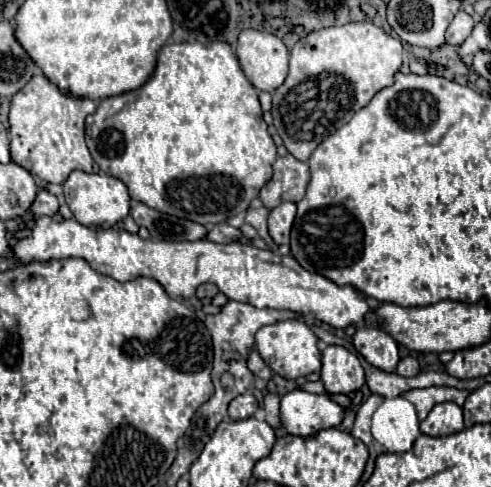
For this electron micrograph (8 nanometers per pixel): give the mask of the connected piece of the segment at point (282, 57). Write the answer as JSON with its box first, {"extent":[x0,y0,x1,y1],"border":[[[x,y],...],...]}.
{"extent":[237,29,289,91],"border":[[[243,29],[237,41],[237,57],[245,77],[259,91],[275,91],[287,77],[289,49],[285,43],[257,29]]]}

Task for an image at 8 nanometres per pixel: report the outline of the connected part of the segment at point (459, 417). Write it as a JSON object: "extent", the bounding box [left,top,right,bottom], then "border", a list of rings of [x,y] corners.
{"extent":[421,403,463,437],"border":[[[441,403],[431,409],[427,419],[421,423],[421,433],[439,437],[439,435],[451,435],[461,431],[463,425],[463,409],[453,403]]]}

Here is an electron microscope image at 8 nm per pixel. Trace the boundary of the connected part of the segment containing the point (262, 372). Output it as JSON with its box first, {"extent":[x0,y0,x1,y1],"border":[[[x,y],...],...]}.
{"extent":[247,347,271,381],"border":[[[251,347],[251,351],[249,351],[247,367],[249,367],[249,371],[251,371],[255,377],[259,377],[259,379],[263,379],[263,381],[267,381],[267,379],[271,377],[271,369],[263,363],[263,359],[259,357],[259,353],[257,353],[255,347]]]}

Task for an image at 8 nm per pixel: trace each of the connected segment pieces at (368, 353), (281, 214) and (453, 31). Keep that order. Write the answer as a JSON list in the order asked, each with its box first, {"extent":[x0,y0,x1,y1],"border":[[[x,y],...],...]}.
[{"extent":[353,327,399,371],"border":[[[359,327],[353,335],[353,347],[371,363],[383,371],[395,371],[399,361],[399,349],[395,339],[383,329]]]},{"extent":[269,201,297,245],"border":[[[285,201],[285,203],[277,205],[275,209],[271,209],[271,213],[269,213],[269,235],[273,237],[273,241],[277,245],[289,243],[289,233],[291,233],[295,213],[297,213],[297,205],[291,201]]]},{"extent":[447,11,475,45],"border":[[[465,11],[457,13],[457,17],[451,21],[451,25],[447,29],[447,43],[461,45],[471,35],[473,27],[475,27],[475,19],[471,15],[467,15]]]}]

